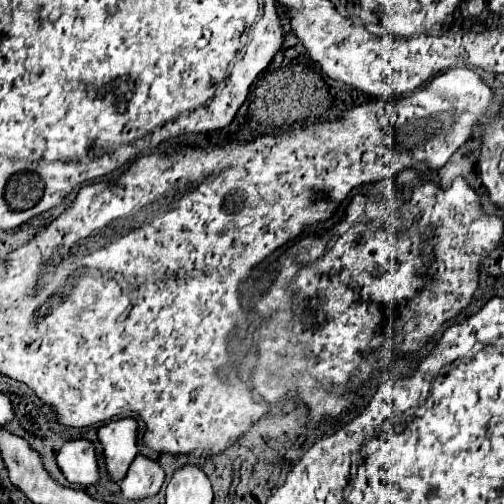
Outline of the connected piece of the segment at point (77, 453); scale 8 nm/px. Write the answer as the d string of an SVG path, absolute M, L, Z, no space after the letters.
M68 440L58 456L56 462L68 482L72 484L82 484L82 486L92 486L100 480L100 468L98 468L98 458L94 452L94 444L90 440Z

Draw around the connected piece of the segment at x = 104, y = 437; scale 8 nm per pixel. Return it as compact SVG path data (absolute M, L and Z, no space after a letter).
M118 418L104 424L98 430L98 438L104 446L106 468L112 480L122 480L130 462L138 454L138 422L134 418Z

